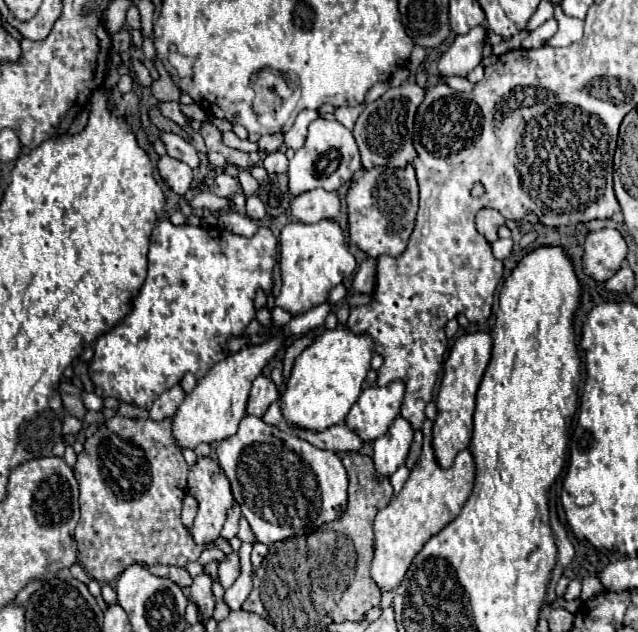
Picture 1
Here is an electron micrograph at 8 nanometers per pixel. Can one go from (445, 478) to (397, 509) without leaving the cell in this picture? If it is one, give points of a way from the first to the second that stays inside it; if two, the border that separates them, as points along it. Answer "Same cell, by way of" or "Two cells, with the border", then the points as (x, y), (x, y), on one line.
Same cell, by way of (418, 490)

